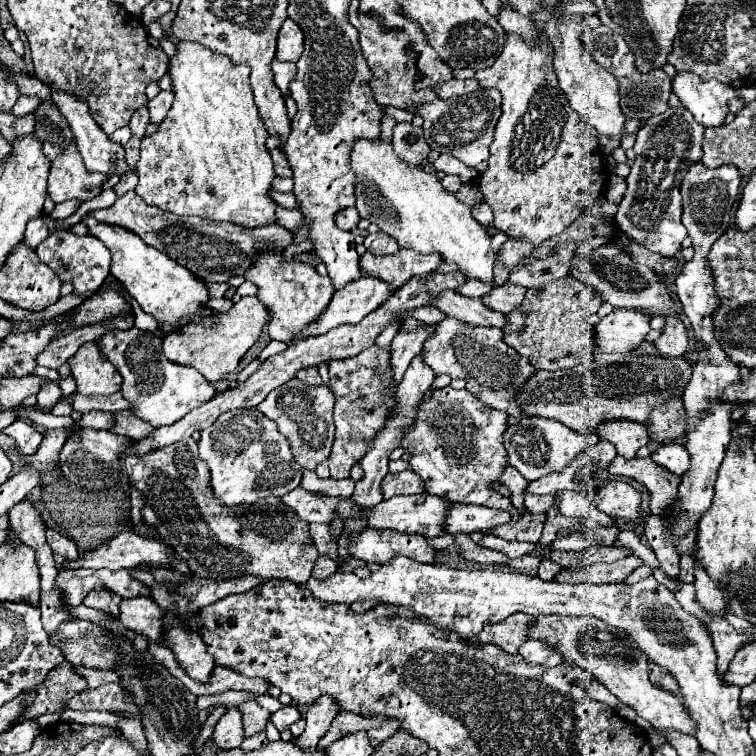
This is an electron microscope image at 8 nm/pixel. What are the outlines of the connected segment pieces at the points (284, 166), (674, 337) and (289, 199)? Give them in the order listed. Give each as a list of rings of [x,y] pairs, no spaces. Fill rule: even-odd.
[[[278,148],[270,150],[270,156],[274,160],[274,168],[276,168],[276,176],[282,176],[282,178],[290,178],[292,176],[292,170],[290,170],[290,164],[286,160],[286,154],[282,154]]]
[[[666,318],[666,322],[672,322],[672,328],[666,328],[658,340],[654,340],[656,350],[666,356],[682,356],[688,350],[688,328],[682,318]]]
[[[272,190],[270,192],[270,197],[274,200],[274,202],[276,202],[276,204],[280,204],[280,206],[284,206],[284,208],[298,208],[296,198],[294,198],[294,194],[292,194],[292,192],[282,194],[282,192]]]

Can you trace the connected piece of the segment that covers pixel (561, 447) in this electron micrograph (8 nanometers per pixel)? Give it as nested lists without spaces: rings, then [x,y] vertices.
[[[522,418],[520,422],[508,426],[504,432],[504,446],[508,450],[508,462],[526,478],[526,480],[538,480],[546,474],[558,472],[564,466],[568,466],[582,450],[586,450],[590,444],[596,444],[596,436],[584,436],[562,422],[546,420],[546,418]]]

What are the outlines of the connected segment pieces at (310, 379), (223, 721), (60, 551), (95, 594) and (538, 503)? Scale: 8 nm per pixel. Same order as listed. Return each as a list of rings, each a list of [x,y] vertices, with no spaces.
[[[308,366],[308,368],[300,370],[296,376],[298,376],[298,380],[302,380],[302,382],[306,382],[310,386],[320,386],[322,384],[322,378],[320,378],[316,366]]]
[[[230,706],[218,720],[212,734],[215,751],[238,748],[242,744],[244,730],[242,730],[242,718],[240,716],[242,716],[240,710],[236,706]]]
[[[48,528],[48,530],[46,530],[46,538],[48,538],[48,544],[50,544],[52,552],[54,552],[54,562],[56,562],[58,568],[62,566],[64,560],[78,558],[78,550],[76,550],[74,542],[68,540],[66,536],[62,536],[62,534],[58,534],[56,530],[50,530],[50,528]]]
[[[96,586],[96,590],[92,590],[92,594],[88,594],[88,598],[84,600],[86,606],[90,608],[98,608],[98,610],[108,610],[114,616],[118,616],[118,604],[120,604],[120,596],[112,594],[108,590],[104,590],[104,586]]]
[[[524,494],[524,506],[528,512],[546,512],[554,502],[554,496],[536,496],[536,494]]]

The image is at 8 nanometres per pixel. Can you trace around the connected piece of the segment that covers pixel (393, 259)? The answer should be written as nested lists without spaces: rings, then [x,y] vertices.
[[[398,250],[396,254],[390,256],[374,256],[374,254],[364,254],[362,256],[362,268],[390,286],[404,286],[412,276],[422,276],[428,272],[434,272],[440,264],[440,254],[416,254],[414,250]]]

